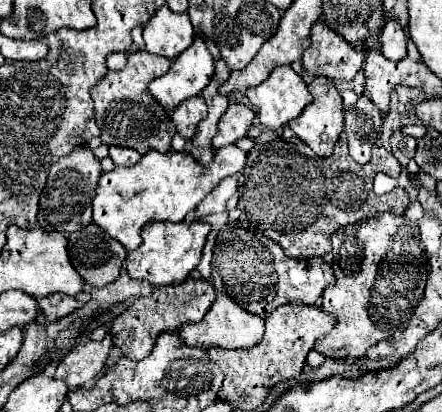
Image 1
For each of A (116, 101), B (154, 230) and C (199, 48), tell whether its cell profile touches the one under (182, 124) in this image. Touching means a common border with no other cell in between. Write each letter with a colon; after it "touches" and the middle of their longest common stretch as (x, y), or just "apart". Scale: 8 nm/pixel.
A: touches (173, 122)
B: apart
C: touches (184, 101)

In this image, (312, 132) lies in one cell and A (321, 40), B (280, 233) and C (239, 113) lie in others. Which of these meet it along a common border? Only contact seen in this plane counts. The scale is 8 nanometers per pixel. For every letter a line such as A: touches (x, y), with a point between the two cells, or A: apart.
A: touches (326, 77)
B: touches (315, 152)
C: apart

